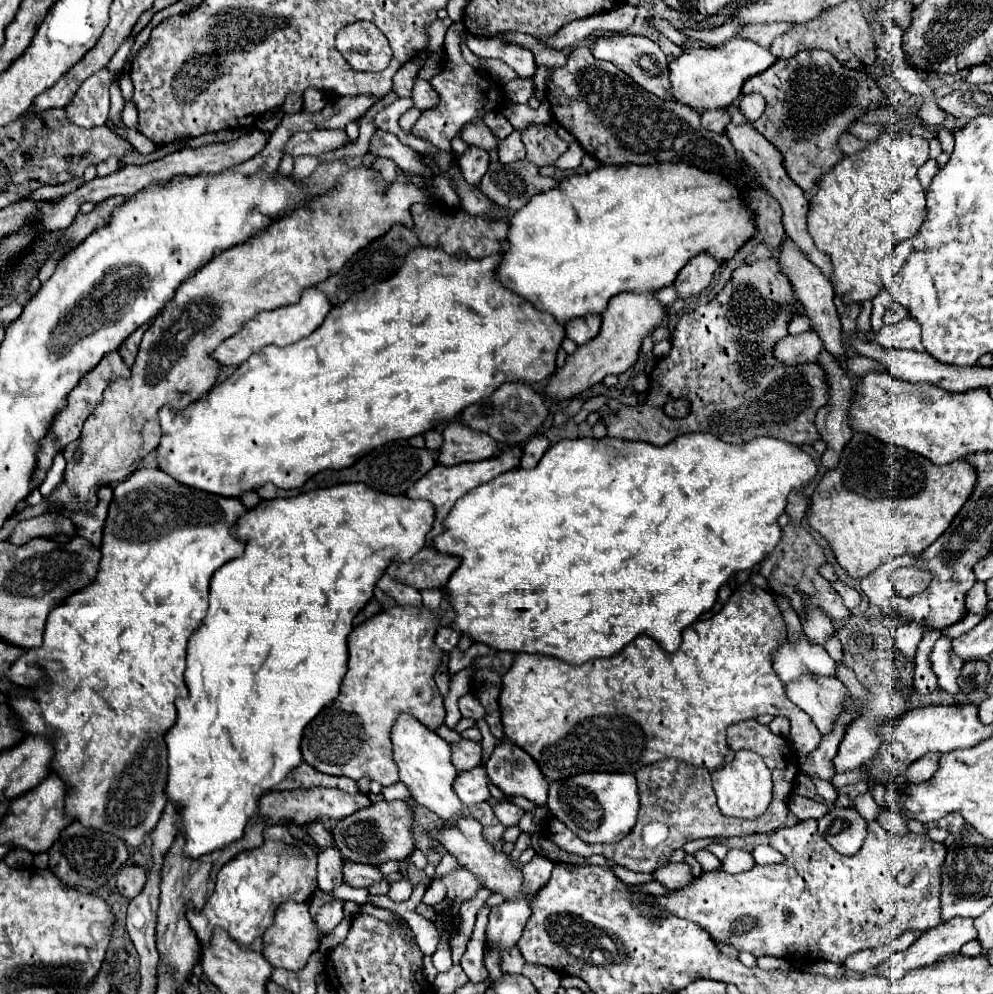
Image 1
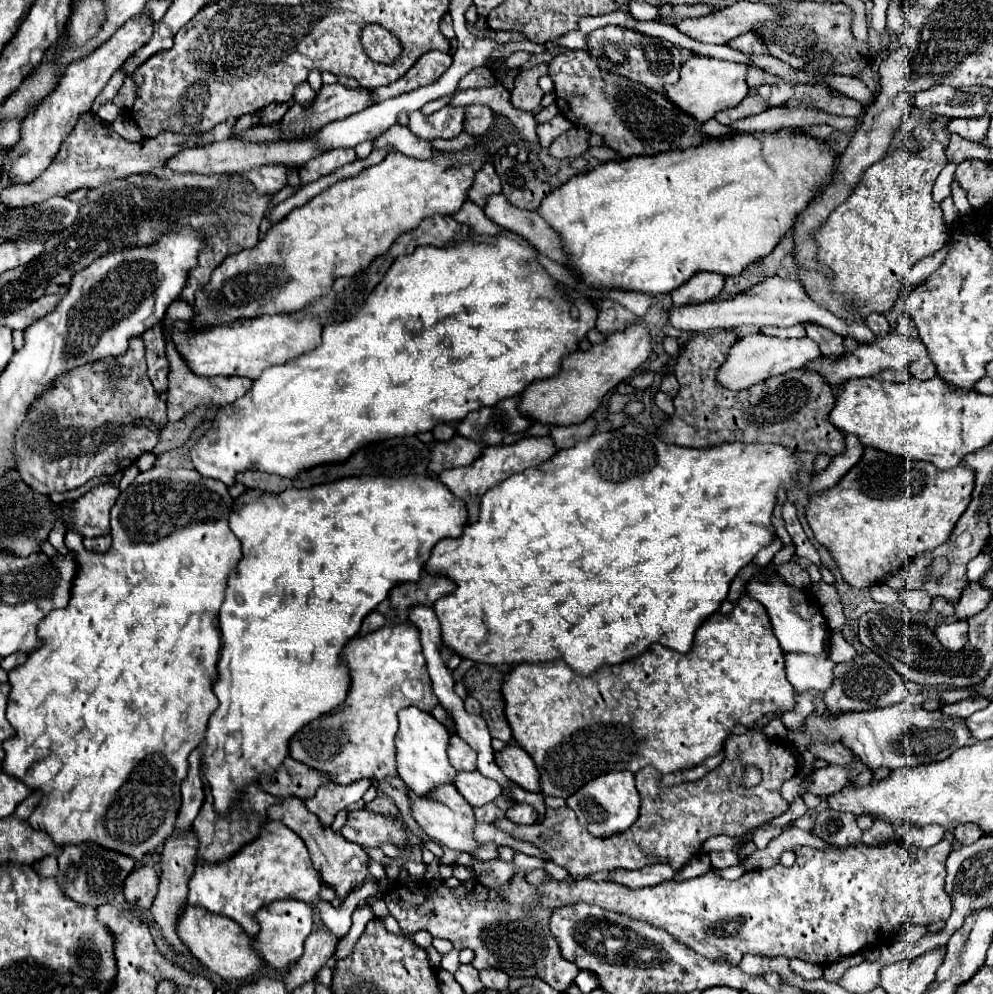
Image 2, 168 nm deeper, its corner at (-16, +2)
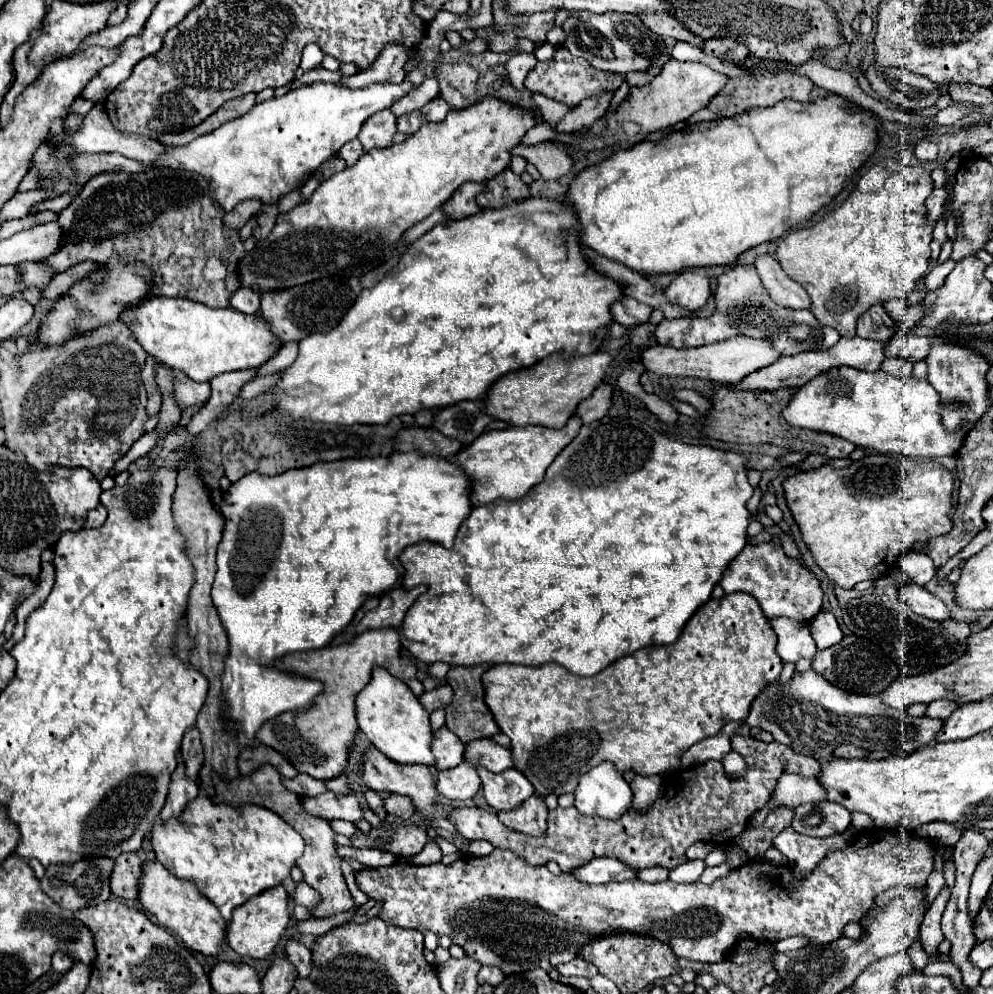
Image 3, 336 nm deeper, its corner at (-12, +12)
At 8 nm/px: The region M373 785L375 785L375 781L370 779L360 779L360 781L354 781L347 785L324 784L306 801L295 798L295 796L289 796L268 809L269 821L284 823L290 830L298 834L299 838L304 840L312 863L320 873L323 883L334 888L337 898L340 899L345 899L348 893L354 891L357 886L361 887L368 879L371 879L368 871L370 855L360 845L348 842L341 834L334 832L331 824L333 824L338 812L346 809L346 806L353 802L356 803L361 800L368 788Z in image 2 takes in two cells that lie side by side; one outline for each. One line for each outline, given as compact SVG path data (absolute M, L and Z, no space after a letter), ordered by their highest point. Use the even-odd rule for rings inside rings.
M360 779L347 785L324 784L312 797L307 798L305 805L312 814L317 816L320 824L331 827L336 814L353 802L361 800L368 788L373 785L375 781L370 779Z
M295 796L281 799L279 804L268 809L268 816L269 821L284 823L290 830L298 834L299 838L304 840L312 863L320 873L323 883L334 888L337 898L345 899L348 893L354 891L357 886L361 887L368 879L371 879L368 871L370 855L363 850L363 847L348 842L341 834L334 832L331 827L320 824L317 816L306 808L305 800L295 798Z

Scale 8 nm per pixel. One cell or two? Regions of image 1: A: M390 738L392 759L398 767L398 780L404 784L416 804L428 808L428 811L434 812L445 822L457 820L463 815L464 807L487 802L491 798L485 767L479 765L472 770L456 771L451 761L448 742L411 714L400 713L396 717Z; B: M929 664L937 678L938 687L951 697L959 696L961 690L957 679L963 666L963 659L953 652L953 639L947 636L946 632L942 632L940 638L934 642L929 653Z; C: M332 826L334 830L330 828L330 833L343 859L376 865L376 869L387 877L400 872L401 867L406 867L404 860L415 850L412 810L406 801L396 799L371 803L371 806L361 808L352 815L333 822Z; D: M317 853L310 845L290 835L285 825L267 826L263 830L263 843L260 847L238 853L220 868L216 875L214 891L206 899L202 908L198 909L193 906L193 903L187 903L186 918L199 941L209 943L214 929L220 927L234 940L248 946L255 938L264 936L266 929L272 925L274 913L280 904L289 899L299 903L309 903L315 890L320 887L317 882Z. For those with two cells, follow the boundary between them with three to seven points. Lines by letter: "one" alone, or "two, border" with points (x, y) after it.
A: two, border (458, 771), (452, 781), (451, 788), (465, 806)
B: one
C: two, border (403, 861), (388, 860), (376, 865)
D: one

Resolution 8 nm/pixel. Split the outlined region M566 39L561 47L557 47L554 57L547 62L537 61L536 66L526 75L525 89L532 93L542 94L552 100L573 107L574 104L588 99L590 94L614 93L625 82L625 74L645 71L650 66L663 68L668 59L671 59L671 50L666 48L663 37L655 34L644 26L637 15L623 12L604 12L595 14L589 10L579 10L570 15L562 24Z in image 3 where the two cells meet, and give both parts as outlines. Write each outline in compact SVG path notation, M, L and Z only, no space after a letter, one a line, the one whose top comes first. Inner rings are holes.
M579 10L570 15L562 24L566 34L563 47L589 62L593 68L615 74L645 71L650 66L663 68L668 59L671 59L671 50L666 48L663 37L655 34L644 26L637 15L623 12L604 12L595 14L589 10Z
M561 46L557 47L554 57L549 61L537 61L536 66L526 75L524 86L532 93L542 94L571 108L574 104L588 99L590 94L614 93L623 82L625 82L624 75L597 70L589 62L572 56L570 51Z

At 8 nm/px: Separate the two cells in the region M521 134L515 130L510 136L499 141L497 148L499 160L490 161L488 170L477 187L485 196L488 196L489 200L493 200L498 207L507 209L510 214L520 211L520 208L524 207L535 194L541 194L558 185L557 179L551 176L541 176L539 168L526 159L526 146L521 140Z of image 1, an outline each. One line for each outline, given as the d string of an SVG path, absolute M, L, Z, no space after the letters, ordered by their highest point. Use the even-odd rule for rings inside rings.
M514 131L504 140L499 141L498 162L502 164L510 164L518 160L526 159L526 146L521 140L521 132Z
M528 159L510 164L490 161L477 189L498 207L503 207L513 214L520 211L535 194L541 194L558 185L557 179L541 176L538 170Z

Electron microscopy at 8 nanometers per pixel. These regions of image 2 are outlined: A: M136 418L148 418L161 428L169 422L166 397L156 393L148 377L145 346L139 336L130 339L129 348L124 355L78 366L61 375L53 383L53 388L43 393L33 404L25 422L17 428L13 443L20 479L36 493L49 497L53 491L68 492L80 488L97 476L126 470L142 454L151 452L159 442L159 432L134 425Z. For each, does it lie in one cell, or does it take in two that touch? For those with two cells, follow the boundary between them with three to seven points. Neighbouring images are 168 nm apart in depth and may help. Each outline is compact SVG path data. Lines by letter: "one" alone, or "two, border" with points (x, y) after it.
A: one

